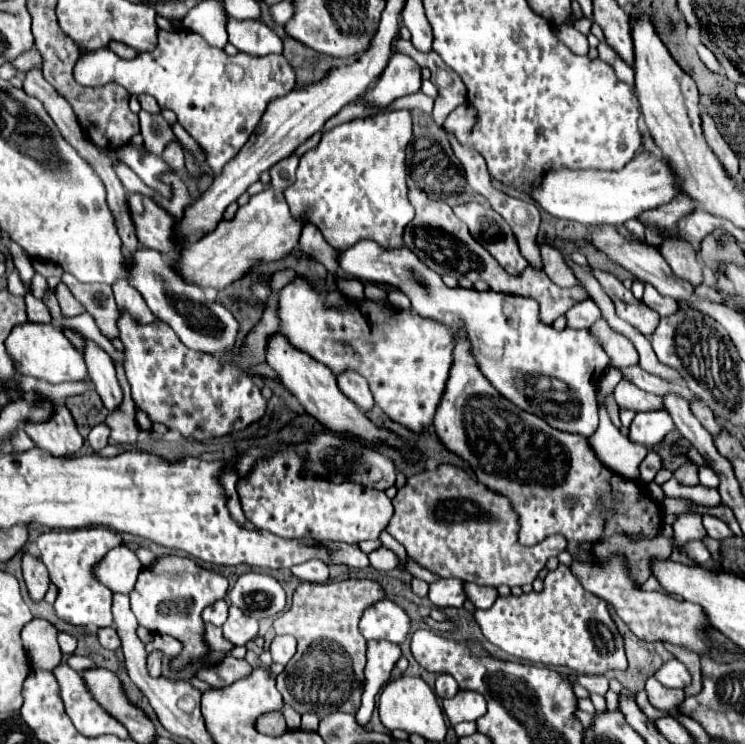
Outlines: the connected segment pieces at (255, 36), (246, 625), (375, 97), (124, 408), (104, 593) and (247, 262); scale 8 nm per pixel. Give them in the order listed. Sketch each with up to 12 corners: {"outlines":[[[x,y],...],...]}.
{"outlines":[[[227,15],[229,43],[241,53],[283,51],[281,39],[259,21]],[[235,605],[223,625],[223,637],[245,645],[259,631],[257,619]],[[395,53],[383,77],[361,99],[387,109],[417,93],[419,65]],[[131,399],[107,415],[111,439],[135,445],[139,427]],[[107,527],[53,529],[37,547],[75,627],[111,625],[99,555],[121,545]],[[297,155],[279,161],[265,191],[191,243],[177,269],[225,289],[297,243],[285,189]]]}

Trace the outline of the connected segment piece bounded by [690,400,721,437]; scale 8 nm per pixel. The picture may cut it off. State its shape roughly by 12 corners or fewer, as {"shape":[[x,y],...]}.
{"shape":[[702,401],[690,408],[703,427],[714,437],[721,431],[717,417]]}

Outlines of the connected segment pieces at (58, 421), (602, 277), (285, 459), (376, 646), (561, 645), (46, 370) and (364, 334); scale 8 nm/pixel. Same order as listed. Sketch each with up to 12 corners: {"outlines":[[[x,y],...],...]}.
{"outlines":[[[65,405],[25,431],[55,457],[75,455],[83,437]],[[591,269],[617,317],[651,337],[659,313],[635,299],[611,273]],[[289,449],[237,493],[247,521],[285,539],[379,539],[383,491],[303,479]],[[369,641],[365,691],[355,715],[369,723],[375,695],[389,681],[401,657],[389,641]],[[569,565],[473,617],[521,661],[627,669],[607,601]],[[51,323],[19,325],[7,349],[19,373],[85,381],[77,347]],[[305,279],[279,331],[335,375],[357,369],[411,431],[433,423],[455,341],[375,303],[327,311]]]}

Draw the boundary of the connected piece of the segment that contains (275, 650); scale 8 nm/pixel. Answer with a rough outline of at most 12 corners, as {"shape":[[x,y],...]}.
{"shape":[[277,635],[271,651],[275,663],[287,665],[295,655],[293,635]]}

